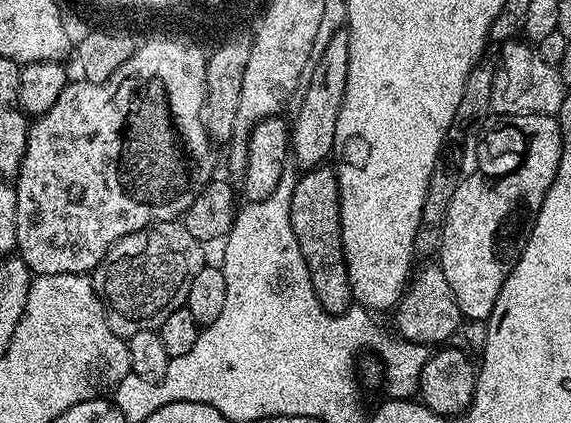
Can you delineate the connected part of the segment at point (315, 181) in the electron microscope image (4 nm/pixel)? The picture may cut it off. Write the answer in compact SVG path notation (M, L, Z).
M329 164L306 169L298 177L295 192L291 192L291 228L295 232L295 240L299 240L299 252L303 252L303 260L307 264L315 300L319 300L319 304L329 314L347 312L355 302L343 252L340 211L336 169Z

